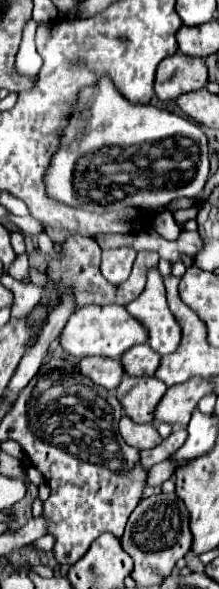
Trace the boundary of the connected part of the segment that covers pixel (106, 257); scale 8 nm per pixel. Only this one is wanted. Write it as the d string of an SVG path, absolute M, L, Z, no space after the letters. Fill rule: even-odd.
M116 247L116 249L104 251L100 271L110 283L114 285L124 283L132 271L134 259L136 259L136 251L132 247Z

